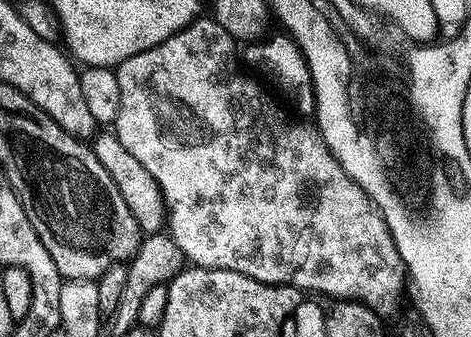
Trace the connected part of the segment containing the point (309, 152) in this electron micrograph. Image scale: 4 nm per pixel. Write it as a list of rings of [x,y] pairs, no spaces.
[[[201,16],[177,34],[171,34],[162,44],[146,52],[138,52],[138,56],[130,56],[130,60],[123,62],[116,70],[118,88],[122,88],[122,104],[118,108],[114,123],[116,139],[120,141],[122,148],[126,148],[126,152],[130,152],[130,156],[136,157],[142,163],[142,168],[146,168],[146,172],[150,172],[154,180],[158,180],[168,205],[167,229],[182,248],[189,263],[205,270],[238,272],[271,286],[295,286],[305,292],[313,290],[316,294],[325,294],[328,300],[363,302],[374,313],[379,314],[381,319],[389,320],[388,318],[399,312],[400,305],[404,302],[404,285],[409,285],[410,277],[382,212],[372,201],[372,197],[345,172],[339,159],[328,147],[328,141],[320,134],[319,126],[311,121],[308,123],[300,118],[291,118],[260,87],[259,80],[251,78],[240,67],[236,47],[238,42],[212,16]]]

